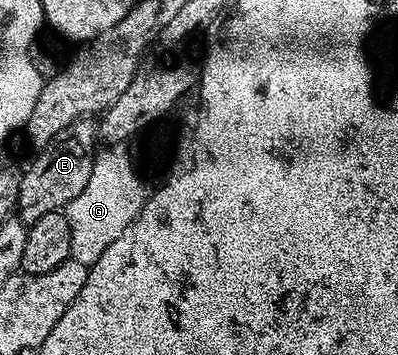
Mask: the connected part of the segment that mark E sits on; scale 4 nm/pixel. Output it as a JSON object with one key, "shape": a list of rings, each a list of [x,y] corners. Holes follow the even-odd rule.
{"shape":[[[81,117],[76,123],[64,127],[48,144],[41,146],[30,161],[30,166],[21,170],[19,197],[16,213],[23,222],[29,223],[48,215],[65,210],[66,206],[84,191],[88,175],[92,175],[92,163],[96,146],[100,141],[100,125],[97,120]],[[95,144],[95,145],[94,145]]]}

